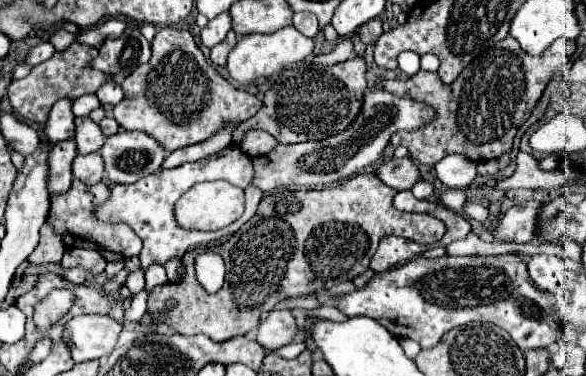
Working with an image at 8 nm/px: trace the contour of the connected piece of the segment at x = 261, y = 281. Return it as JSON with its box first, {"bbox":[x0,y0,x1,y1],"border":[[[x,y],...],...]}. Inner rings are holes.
{"bbox":[141,173,445,341],"border":[[[359,173],[349,177],[337,185],[325,189],[307,189],[307,191],[279,191],[265,197],[259,203],[257,213],[247,221],[227,243],[221,245],[221,257],[225,259],[227,275],[225,285],[215,293],[207,293],[195,274],[195,259],[205,247],[197,247],[185,255],[187,277],[179,283],[159,285],[149,293],[147,313],[141,317],[141,325],[167,323],[173,331],[181,335],[197,335],[203,333],[213,341],[229,341],[231,337],[239,337],[249,333],[259,325],[259,315],[271,311],[279,301],[289,297],[311,295],[321,289],[331,289],[341,281],[351,281],[353,277],[365,273],[369,269],[369,261],[379,245],[383,235],[405,235],[405,239],[431,245],[437,243],[445,235],[445,225],[433,215],[425,213],[405,213],[393,207],[395,189],[383,185],[373,173]],[[167,301],[175,301],[171,309],[167,309]]]}

